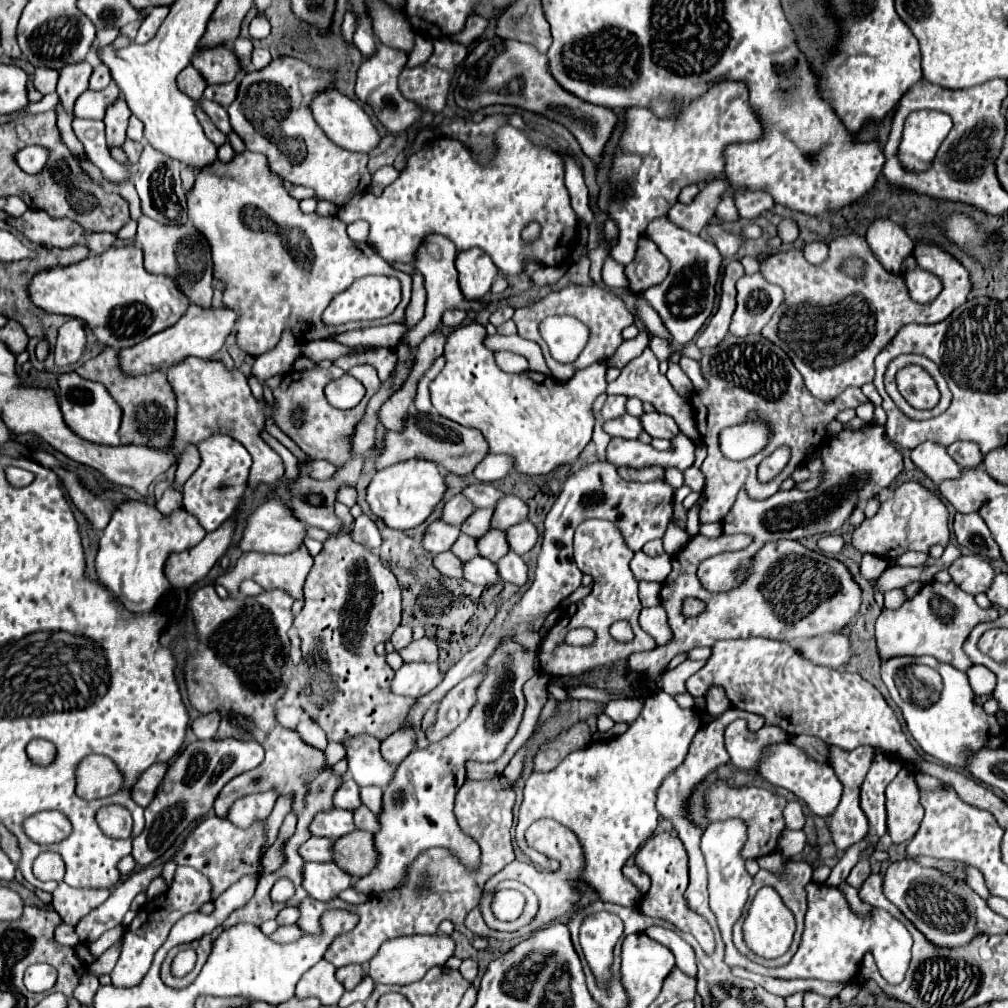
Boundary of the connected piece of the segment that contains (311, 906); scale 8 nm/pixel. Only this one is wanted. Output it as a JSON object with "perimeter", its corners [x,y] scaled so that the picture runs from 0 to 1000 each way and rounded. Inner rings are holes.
{"perimeter":[[[302,891],[296,897],[298,903],[298,911],[294,915],[294,919],[302,925],[302,927],[317,927],[317,909],[319,909],[319,901],[349,901],[347,897],[339,895],[337,891],[331,891],[327,895],[315,895],[312,891]]]}

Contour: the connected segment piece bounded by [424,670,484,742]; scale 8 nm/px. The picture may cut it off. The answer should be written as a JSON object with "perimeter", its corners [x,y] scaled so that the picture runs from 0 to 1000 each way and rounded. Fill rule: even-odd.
{"perimeter":[[[474,665],[472,669],[460,673],[454,681],[450,681],[442,688],[442,692],[438,692],[433,708],[433,716],[421,724],[427,736],[435,736],[440,730],[444,730],[458,716],[458,712],[464,710],[466,702],[472,696],[472,681],[478,677],[478,673],[480,667]]]}

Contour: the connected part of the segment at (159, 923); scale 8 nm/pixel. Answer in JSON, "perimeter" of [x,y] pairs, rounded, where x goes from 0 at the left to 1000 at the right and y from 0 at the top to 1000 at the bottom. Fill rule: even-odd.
{"perimeter":[[[178,859],[174,864],[173,875],[169,879],[169,883],[165,883],[165,889],[163,893],[151,893],[147,895],[139,905],[137,909],[133,911],[133,915],[125,921],[125,927],[123,927],[123,937],[121,937],[121,946],[113,958],[113,962],[109,964],[109,970],[111,970],[111,976],[113,978],[133,978],[137,976],[143,966],[147,964],[149,956],[151,956],[151,950],[155,946],[155,942],[163,937],[169,921],[185,907],[196,903],[200,897],[208,895],[208,877],[206,873],[196,867],[192,861],[188,859]]]}

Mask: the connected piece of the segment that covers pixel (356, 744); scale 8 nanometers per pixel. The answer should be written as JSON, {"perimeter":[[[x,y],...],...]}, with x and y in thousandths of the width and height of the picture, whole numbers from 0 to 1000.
{"perimeter":[[[353,728],[353,732],[343,732],[339,736],[343,742],[345,768],[355,780],[385,780],[393,760],[387,760],[377,750],[377,736],[363,728]]]}

